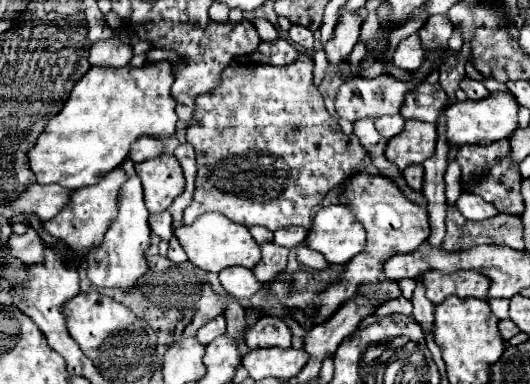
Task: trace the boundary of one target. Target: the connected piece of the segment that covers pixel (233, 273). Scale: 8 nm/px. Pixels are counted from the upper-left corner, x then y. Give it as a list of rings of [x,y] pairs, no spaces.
[[[224,268],[224,272],[220,272],[220,284],[230,296],[238,300],[250,298],[262,288],[262,284],[248,268]]]

